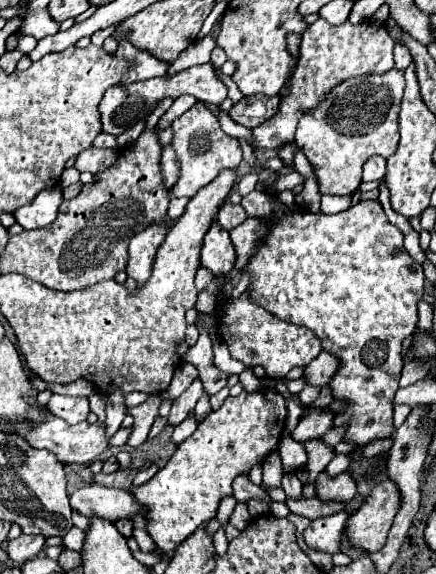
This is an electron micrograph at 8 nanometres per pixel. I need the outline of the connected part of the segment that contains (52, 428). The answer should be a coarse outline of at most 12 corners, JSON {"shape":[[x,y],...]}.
{"shape":[[49,416],[17,434],[61,464],[89,464],[109,446],[105,422]]}

